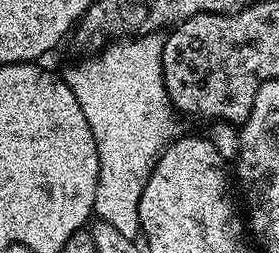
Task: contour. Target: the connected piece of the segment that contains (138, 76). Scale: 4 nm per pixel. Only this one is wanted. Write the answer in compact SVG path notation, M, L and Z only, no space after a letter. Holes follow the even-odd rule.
M161 33L111 41L99 58L82 62L64 74L76 100L80 100L80 108L84 108L84 120L92 128L98 149L100 172L94 214L126 237L139 233L140 196L154 169L158 142L174 130L170 111L175 108L162 79L163 41ZM126 178L138 179L129 182Z

